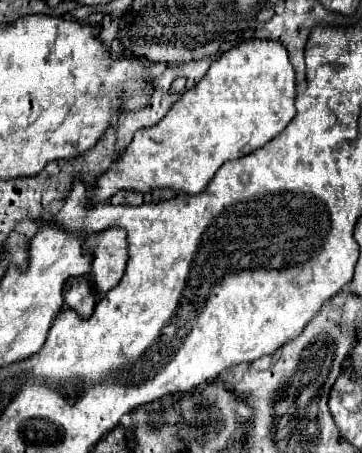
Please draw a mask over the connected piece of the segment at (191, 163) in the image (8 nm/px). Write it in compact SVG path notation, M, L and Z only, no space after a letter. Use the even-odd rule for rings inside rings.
M260 39L244 41L238 47L216 57L208 73L198 81L198 85L184 91L182 97L176 101L176 105L166 113L166 117L160 123L136 131L128 149L122 151L122 155L118 155L118 159L110 169L106 169L106 175L100 175L96 179L94 193L86 199L90 199L90 205L98 205L110 201L110 197L120 189L148 193L154 187L158 189L170 187L192 195L200 193L226 161L240 159L252 153L254 149L260 149L270 139L274 139L292 121L296 113L294 99L296 99L296 75L294 69L290 67L282 43Z

